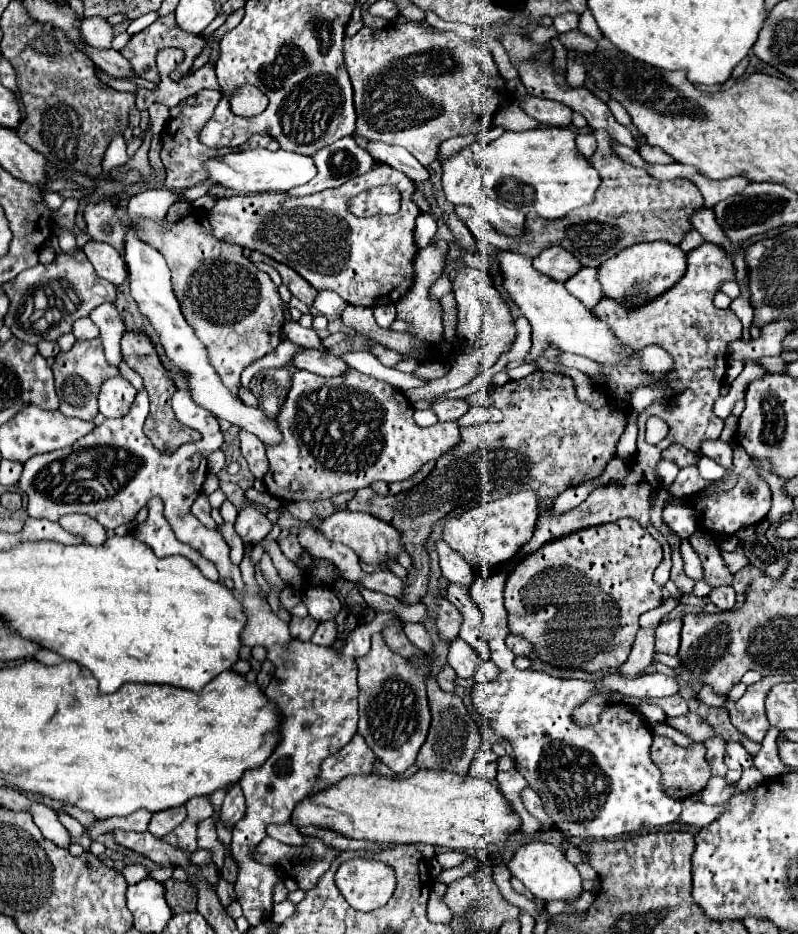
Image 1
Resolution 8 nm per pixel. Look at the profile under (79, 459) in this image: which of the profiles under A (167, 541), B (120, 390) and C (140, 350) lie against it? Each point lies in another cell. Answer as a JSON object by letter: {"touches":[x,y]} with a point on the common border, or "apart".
{"A":{"touches":[182,541]},"B":{"touches":[127,412]},"C":{"touches":[176,419]}}

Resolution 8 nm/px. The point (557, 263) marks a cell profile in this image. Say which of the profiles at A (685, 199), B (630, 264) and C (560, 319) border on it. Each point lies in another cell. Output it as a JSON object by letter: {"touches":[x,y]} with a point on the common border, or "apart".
{"A":{"touches":[562,248]},"B":"apart","C":{"touches":[544,273]}}

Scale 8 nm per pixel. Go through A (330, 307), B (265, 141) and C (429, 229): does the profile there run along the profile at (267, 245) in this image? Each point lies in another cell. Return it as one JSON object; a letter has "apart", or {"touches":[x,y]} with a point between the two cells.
{"A":{"touches":[336,294]},"B":"apart","C":{"touches":[414,232]}}

